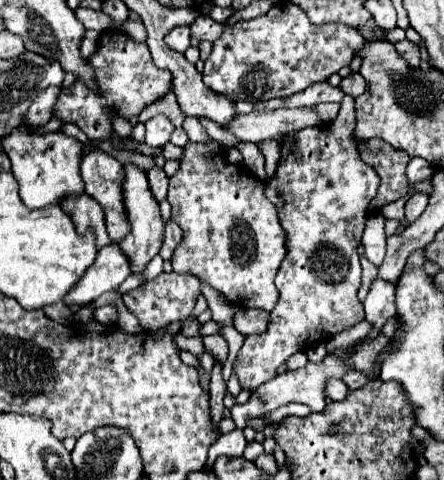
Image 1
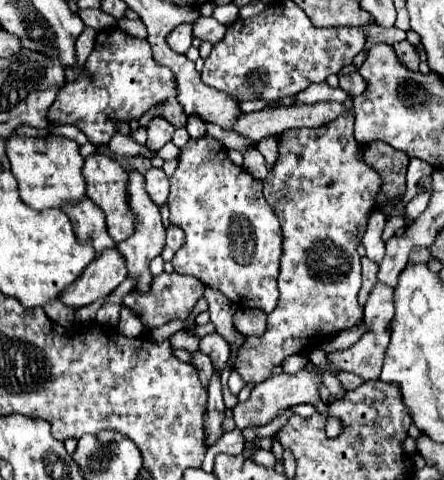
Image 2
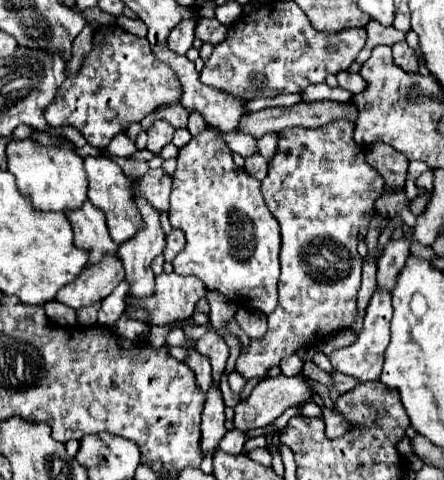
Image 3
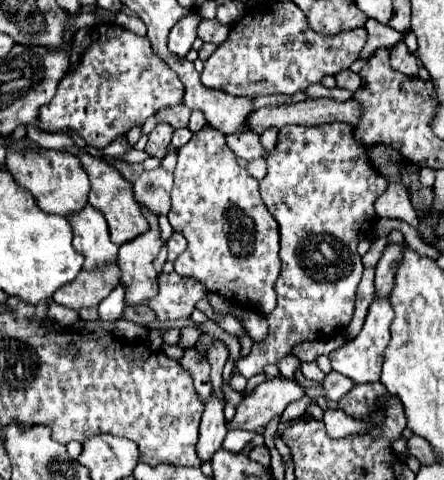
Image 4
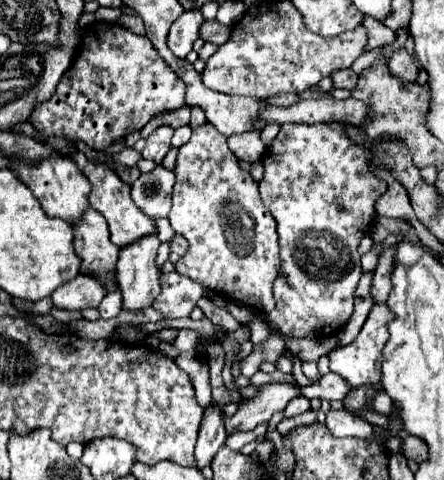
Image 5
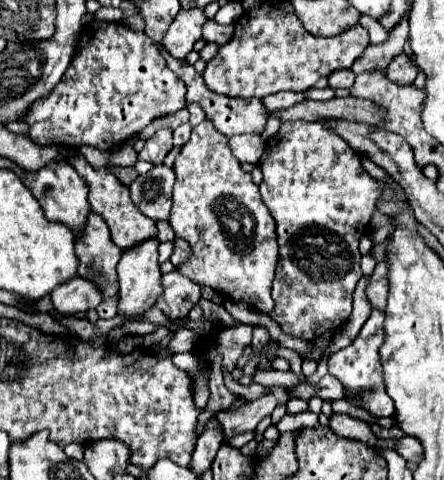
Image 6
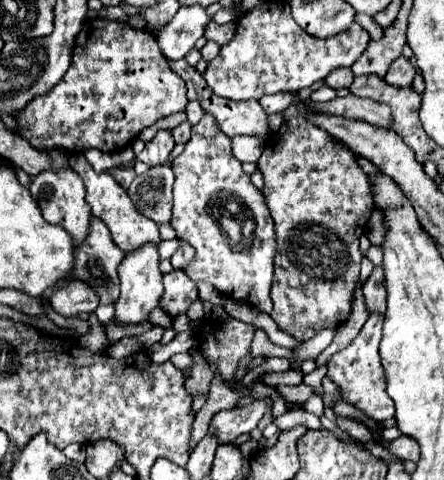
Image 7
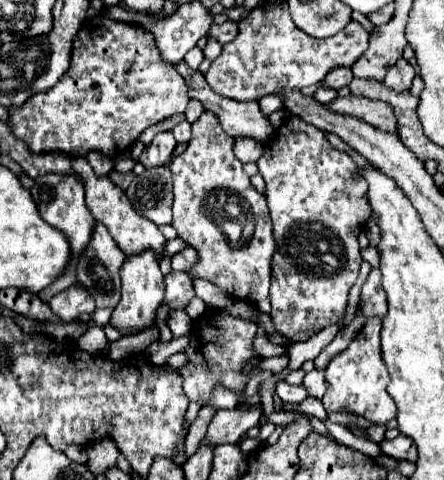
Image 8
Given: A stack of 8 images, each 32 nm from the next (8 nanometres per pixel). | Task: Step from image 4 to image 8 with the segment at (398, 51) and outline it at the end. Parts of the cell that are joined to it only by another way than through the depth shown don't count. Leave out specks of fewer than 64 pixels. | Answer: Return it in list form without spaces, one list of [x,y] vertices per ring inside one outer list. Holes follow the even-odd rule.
[[[400,58],[400,60],[388,70],[388,74],[386,74],[386,78],[384,78],[384,84],[386,84],[388,88],[394,88],[396,92],[402,92],[402,90],[408,90],[408,88],[412,86],[412,78],[414,78],[414,66],[412,66],[408,60]]]

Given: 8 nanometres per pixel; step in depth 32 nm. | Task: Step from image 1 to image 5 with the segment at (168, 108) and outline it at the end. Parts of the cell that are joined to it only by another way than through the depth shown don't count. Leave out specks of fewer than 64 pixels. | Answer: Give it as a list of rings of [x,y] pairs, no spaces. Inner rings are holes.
[[[184,106],[184,108],[178,108],[176,112],[160,112],[160,116],[152,118],[148,124],[152,124],[154,130],[156,130],[158,126],[162,126],[162,124],[168,124],[168,126],[172,126],[172,128],[178,128],[178,126],[188,124],[188,120],[190,120],[190,108]]]

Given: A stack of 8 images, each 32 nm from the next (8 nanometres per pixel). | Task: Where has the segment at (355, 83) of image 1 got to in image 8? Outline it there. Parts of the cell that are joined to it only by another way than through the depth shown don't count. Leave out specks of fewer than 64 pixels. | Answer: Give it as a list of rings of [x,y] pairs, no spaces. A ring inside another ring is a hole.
[[[334,68],[328,72],[328,76],[324,78],[324,84],[334,88],[334,90],[340,90],[342,86],[348,86],[352,82],[352,70],[350,68]]]

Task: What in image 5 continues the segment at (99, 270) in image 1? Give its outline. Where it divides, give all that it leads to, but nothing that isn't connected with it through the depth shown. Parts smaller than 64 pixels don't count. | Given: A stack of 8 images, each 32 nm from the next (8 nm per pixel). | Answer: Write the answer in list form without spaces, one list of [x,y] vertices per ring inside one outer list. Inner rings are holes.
[[[78,274],[76,280],[56,288],[52,302],[64,310],[84,310],[96,308],[106,294],[108,292],[104,292],[104,284],[100,284],[100,280],[92,280],[92,276]]]

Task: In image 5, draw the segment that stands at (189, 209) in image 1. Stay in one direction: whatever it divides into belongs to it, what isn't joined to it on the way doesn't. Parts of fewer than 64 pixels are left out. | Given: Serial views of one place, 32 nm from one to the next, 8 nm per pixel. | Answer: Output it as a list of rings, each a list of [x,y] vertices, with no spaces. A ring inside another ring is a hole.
[[[208,122],[196,128],[188,144],[184,144],[178,150],[174,174],[176,174],[176,184],[172,190],[172,210],[168,214],[168,220],[174,232],[182,234],[190,244],[186,254],[174,264],[176,272],[196,280],[204,288],[218,292],[224,298],[248,306],[254,312],[268,314],[270,310],[274,310],[276,300],[272,284],[280,268],[276,220],[260,200],[258,182],[252,180],[252,176],[238,166],[238,158],[228,148],[226,136],[216,132],[216,128]]]

